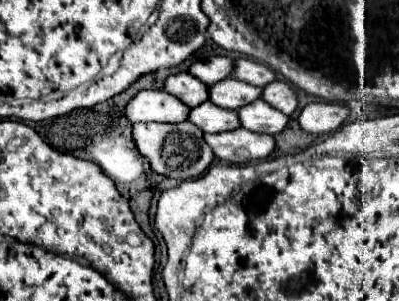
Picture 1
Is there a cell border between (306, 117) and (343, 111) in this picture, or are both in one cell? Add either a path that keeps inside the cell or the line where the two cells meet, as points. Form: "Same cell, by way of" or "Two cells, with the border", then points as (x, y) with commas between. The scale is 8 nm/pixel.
Same cell, by way of (325, 111)

